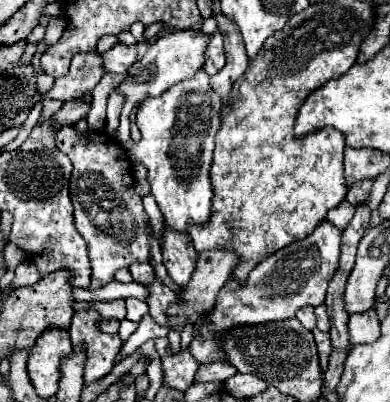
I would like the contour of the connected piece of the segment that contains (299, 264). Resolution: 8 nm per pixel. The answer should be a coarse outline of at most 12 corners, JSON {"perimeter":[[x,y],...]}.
{"perimeter":[[324,219],[218,293],[196,361],[216,337],[324,303],[342,231]]}

